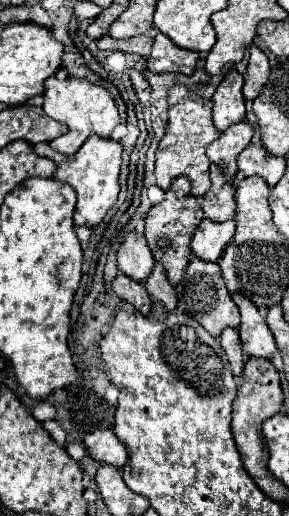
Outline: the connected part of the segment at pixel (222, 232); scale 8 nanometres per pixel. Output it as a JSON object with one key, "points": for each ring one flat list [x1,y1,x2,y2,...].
{"points":[[204,218,192,236,190,248,198,258,202,258,206,262,218,262,224,248,232,240,234,230,236,230,234,220,212,222,212,220]]}

